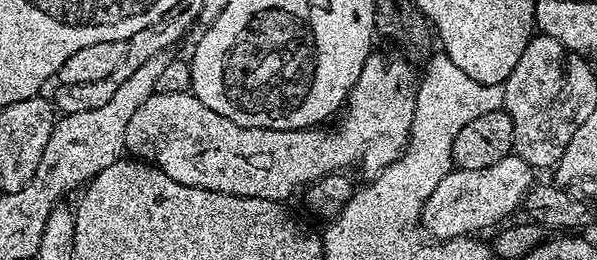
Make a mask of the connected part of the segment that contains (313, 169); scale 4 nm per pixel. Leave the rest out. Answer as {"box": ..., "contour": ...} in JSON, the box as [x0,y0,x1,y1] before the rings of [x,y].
{"box":[126,53,415,201],"contour":[[[371,53],[366,58],[364,69],[360,69],[360,77],[344,104],[346,119],[340,120],[335,127],[300,131],[241,127],[236,125],[236,121],[228,121],[228,117],[220,117],[220,113],[208,109],[208,105],[201,103],[190,91],[156,93],[148,97],[148,101],[144,101],[140,109],[136,109],[132,121],[128,121],[126,151],[139,160],[153,163],[161,171],[168,173],[172,181],[180,181],[180,185],[192,185],[200,189],[219,191],[225,195],[239,195],[253,199],[286,201],[293,191],[301,192],[326,175],[349,172],[351,170],[349,167],[362,166],[366,177],[379,175],[388,165],[401,159],[410,140],[414,116],[415,64],[405,57],[394,55]]]}

